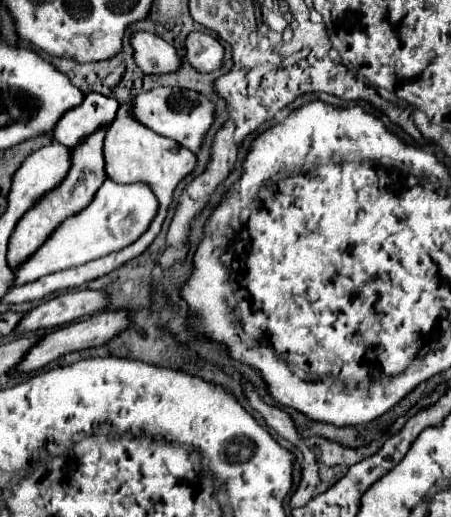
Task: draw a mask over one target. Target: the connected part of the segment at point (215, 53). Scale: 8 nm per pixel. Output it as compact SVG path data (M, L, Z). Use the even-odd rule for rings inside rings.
M190 33L186 39L186 59L196 71L212 73L224 63L224 47L206 33Z

